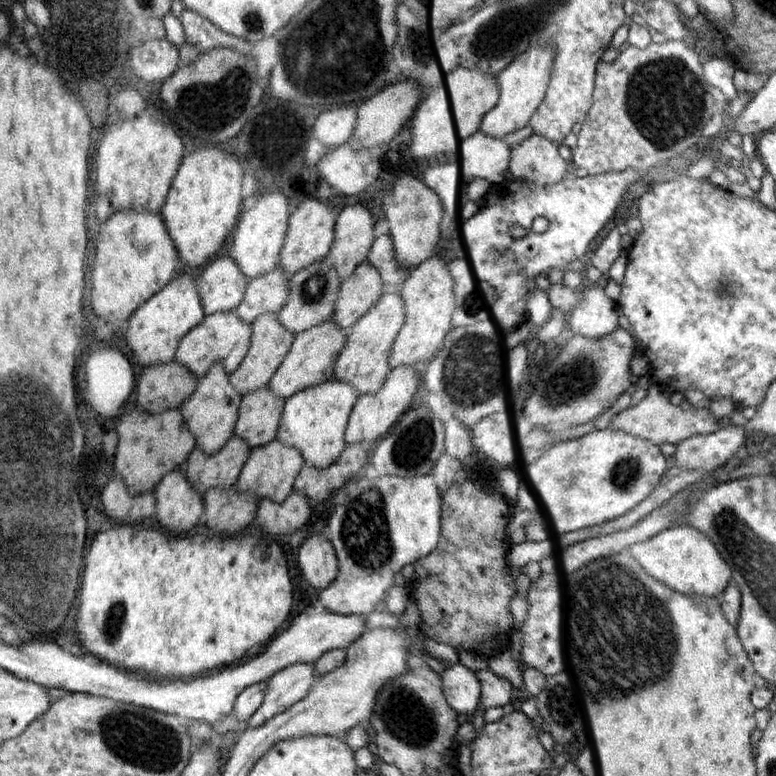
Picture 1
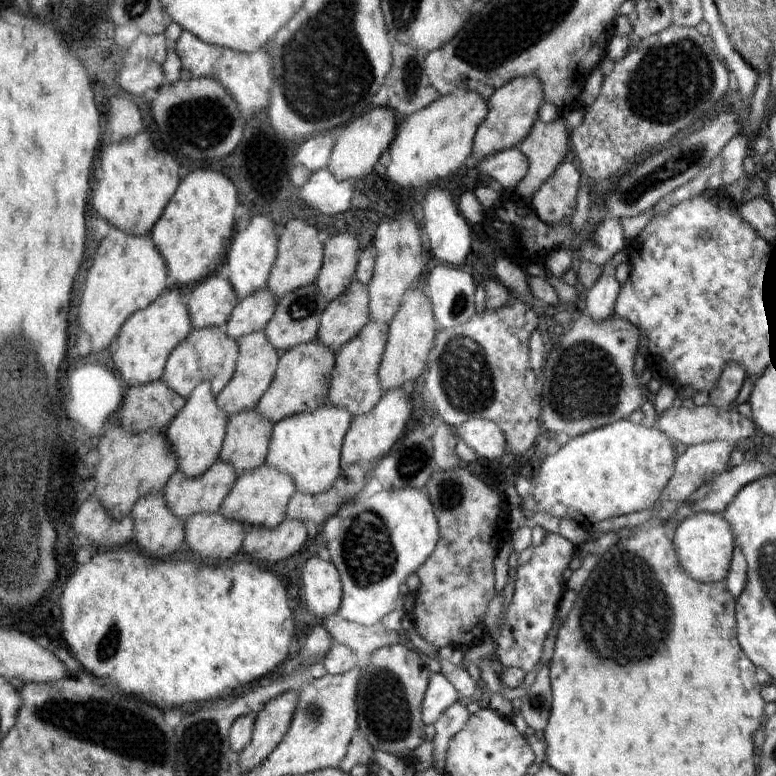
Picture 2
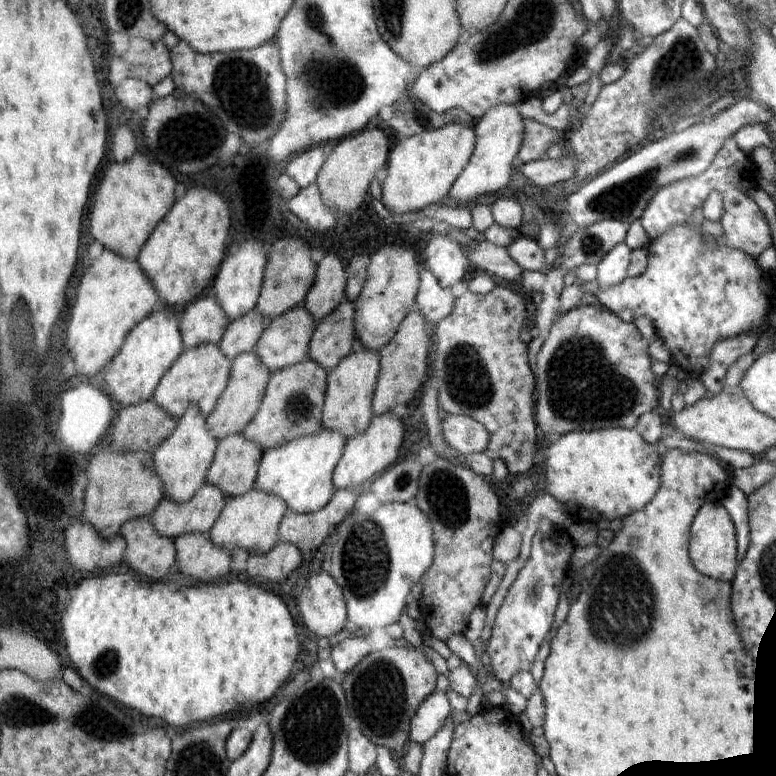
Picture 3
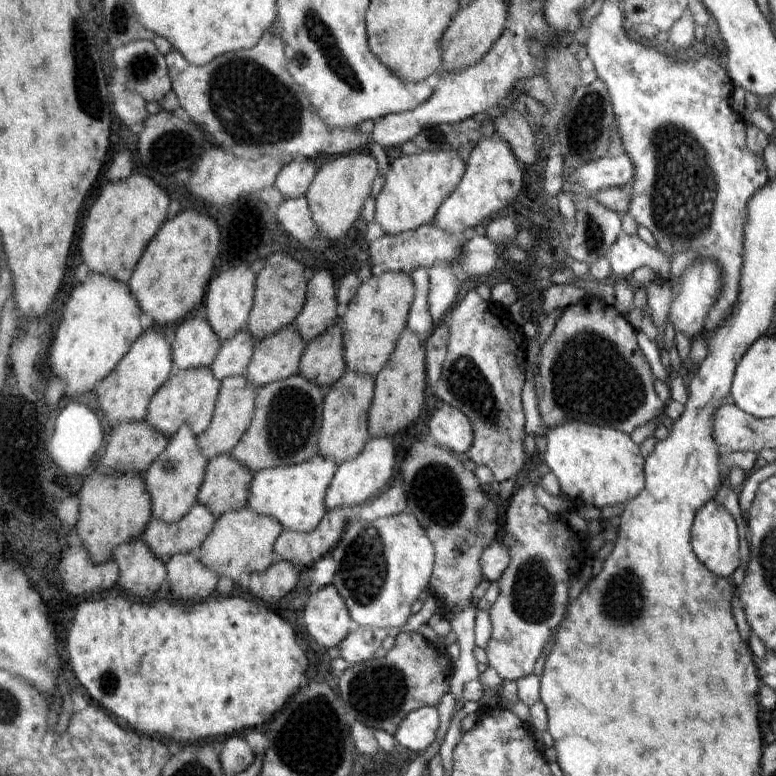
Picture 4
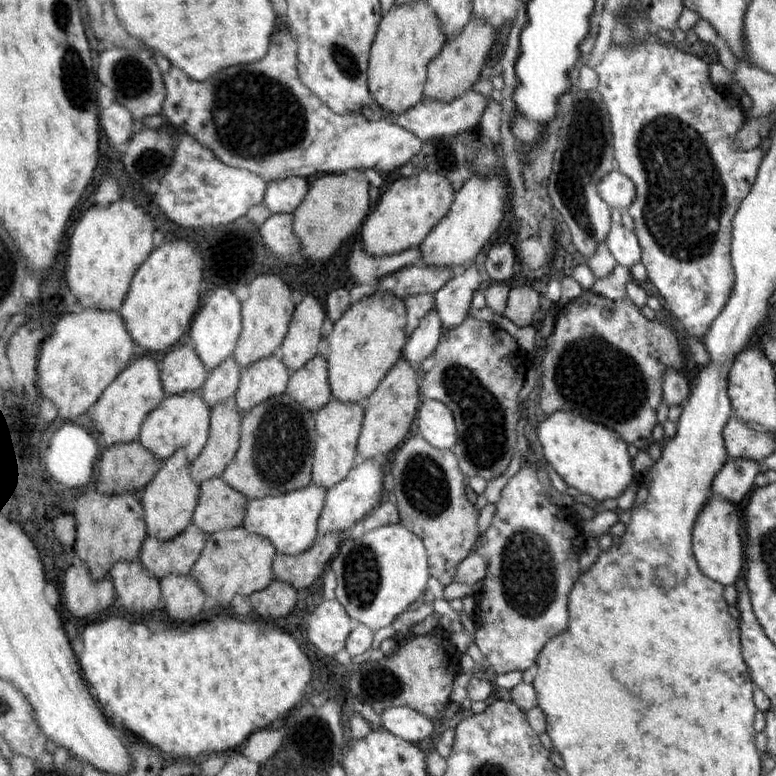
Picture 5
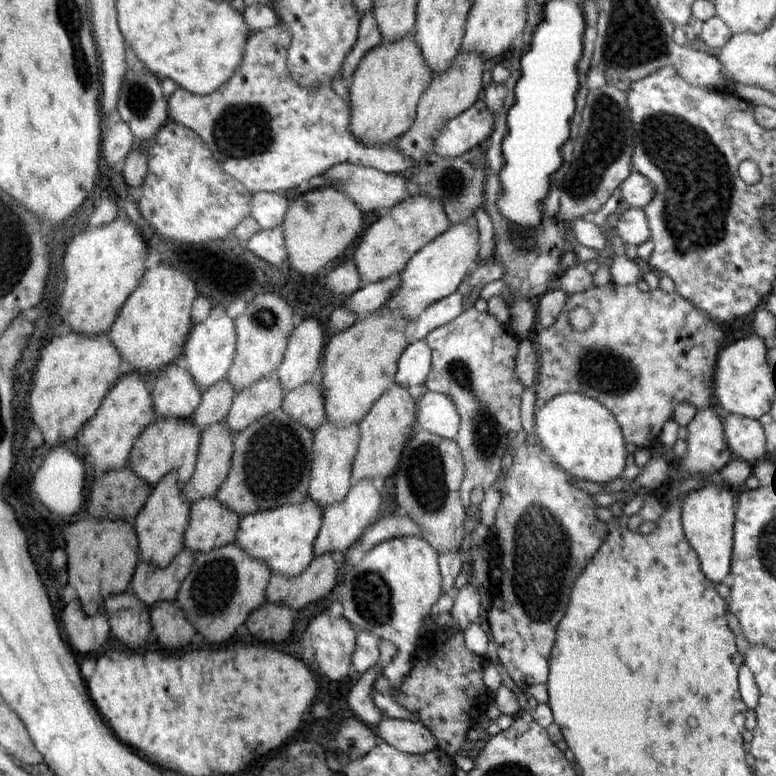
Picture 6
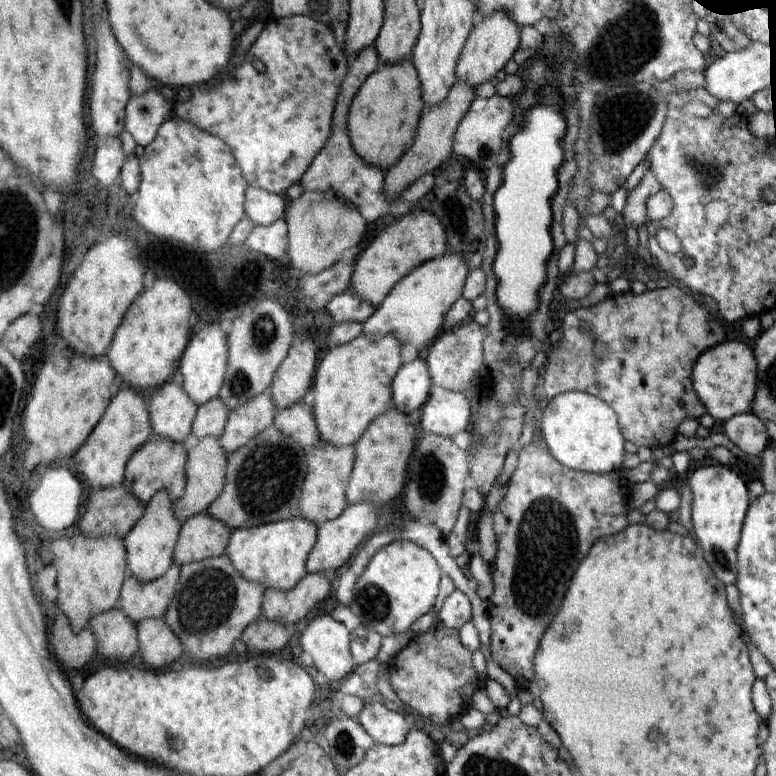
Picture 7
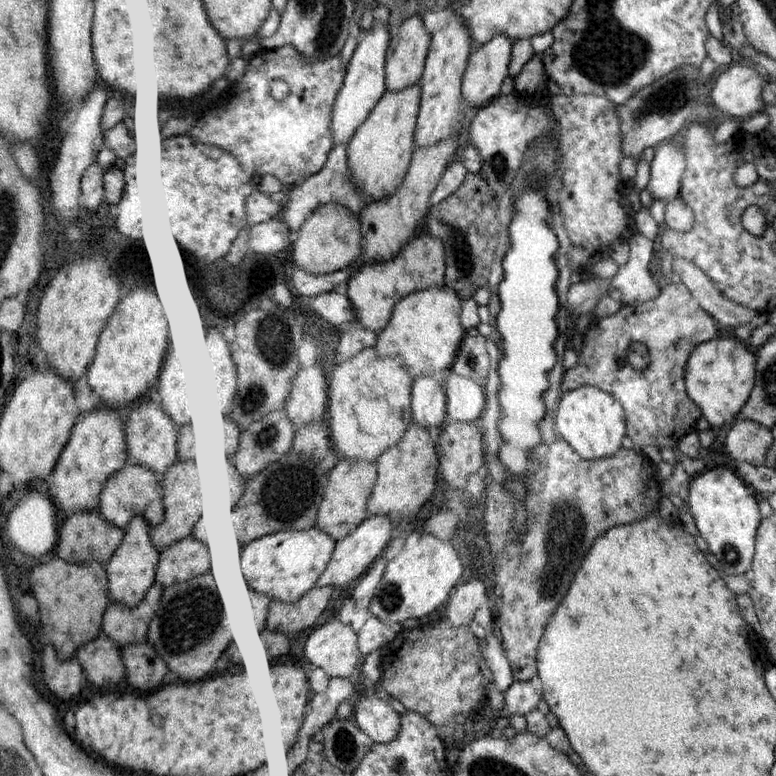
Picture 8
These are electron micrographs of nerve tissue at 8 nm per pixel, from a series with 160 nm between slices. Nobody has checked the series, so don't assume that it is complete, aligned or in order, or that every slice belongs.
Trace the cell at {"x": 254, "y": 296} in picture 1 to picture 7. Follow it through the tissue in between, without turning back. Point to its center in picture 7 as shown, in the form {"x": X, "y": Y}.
{"x": 211, "y": 419}

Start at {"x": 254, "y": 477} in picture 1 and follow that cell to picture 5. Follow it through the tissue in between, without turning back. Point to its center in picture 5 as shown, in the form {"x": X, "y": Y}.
{"x": 234, "y": 562}

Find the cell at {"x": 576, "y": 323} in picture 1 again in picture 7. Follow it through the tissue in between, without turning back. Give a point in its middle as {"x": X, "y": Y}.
{"x": 635, "y": 214}

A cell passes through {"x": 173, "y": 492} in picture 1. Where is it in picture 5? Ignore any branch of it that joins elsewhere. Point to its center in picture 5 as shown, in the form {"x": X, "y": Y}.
{"x": 138, "y": 592}

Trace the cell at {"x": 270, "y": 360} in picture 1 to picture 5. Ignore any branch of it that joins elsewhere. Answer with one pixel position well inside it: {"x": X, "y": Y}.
{"x": 226, "y": 420}

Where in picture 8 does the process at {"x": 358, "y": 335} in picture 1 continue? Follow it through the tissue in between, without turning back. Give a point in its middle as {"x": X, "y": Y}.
{"x": 344, "y": 510}

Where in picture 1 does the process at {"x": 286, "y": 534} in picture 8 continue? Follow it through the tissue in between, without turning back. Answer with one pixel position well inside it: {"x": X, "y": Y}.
{"x": 315, "y": 421}

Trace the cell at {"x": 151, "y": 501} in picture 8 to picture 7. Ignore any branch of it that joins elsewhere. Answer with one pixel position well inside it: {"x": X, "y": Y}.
{"x": 160, "y": 466}

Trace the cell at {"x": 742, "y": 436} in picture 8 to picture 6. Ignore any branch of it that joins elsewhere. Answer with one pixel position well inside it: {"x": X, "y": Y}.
{"x": 746, "y": 439}

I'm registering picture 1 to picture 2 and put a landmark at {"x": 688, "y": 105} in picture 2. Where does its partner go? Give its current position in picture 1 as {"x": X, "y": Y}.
{"x": 674, "y": 115}

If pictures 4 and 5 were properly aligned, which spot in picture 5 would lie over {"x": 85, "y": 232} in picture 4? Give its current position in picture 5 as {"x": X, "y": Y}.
{"x": 79, "y": 239}

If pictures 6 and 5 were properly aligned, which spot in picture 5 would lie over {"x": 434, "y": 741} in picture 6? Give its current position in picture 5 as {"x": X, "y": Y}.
{"x": 416, "y": 725}

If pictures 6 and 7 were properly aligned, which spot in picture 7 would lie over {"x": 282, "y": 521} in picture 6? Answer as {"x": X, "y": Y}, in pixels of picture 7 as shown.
{"x": 280, "y": 521}

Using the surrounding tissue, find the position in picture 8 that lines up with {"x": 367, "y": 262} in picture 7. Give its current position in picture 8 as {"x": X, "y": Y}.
{"x": 375, "y": 260}

